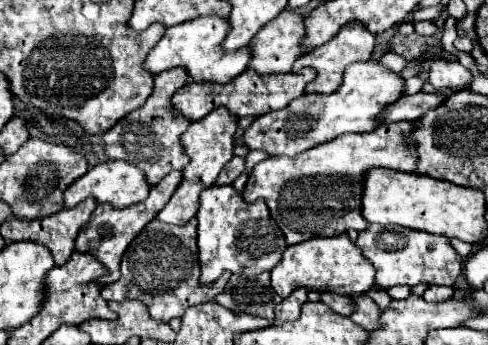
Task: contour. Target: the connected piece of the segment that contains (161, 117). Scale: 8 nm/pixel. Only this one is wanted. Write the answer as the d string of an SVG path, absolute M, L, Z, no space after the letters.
M186 69L162 71L160 75L156 75L154 93L148 97L144 107L128 113L128 117L120 119L112 129L108 129L108 133L104 133L106 155L110 159L124 159L140 167L146 173L150 185L156 185L172 169L184 169L184 165L188 165L188 157L180 145L180 133L188 129L190 121L186 117L180 117L180 113L172 113L172 93L184 87L188 79L190 77Z

